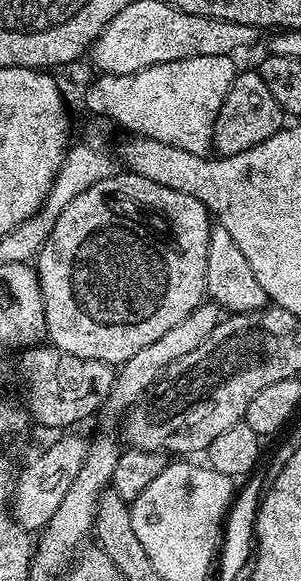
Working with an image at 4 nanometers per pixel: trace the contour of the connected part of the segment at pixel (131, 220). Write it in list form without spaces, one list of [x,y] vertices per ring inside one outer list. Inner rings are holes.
[[[128,170],[103,178],[103,182],[95,182],[95,186],[83,190],[83,194],[75,194],[63,214],[59,214],[59,222],[55,222],[51,234],[47,234],[35,261],[43,294],[48,343],[60,352],[75,354],[75,358],[119,366],[127,362],[131,354],[143,350],[143,346],[148,346],[166,330],[171,330],[171,326],[183,322],[183,318],[187,318],[187,314],[199,307],[207,296],[205,283],[210,227],[209,209],[202,200],[161,186],[159,182],[151,182],[151,178]],[[145,212],[158,216],[169,227],[173,242],[165,252],[153,252],[153,256],[145,260],[145,256],[137,256],[137,252],[145,252],[145,240],[141,240],[141,248],[133,248],[133,256],[125,256],[129,264],[121,264],[121,256],[113,256],[113,220],[120,217],[126,221],[128,228],[125,232],[135,236],[138,232],[150,231],[149,216]]]

